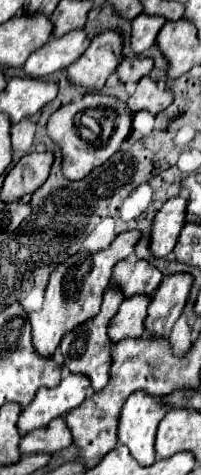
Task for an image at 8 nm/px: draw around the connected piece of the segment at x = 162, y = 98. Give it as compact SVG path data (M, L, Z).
M142 77L134 95L128 99L128 107L132 111L148 109L152 115L164 111L174 101L174 93L170 89L158 89L158 83L150 77Z

